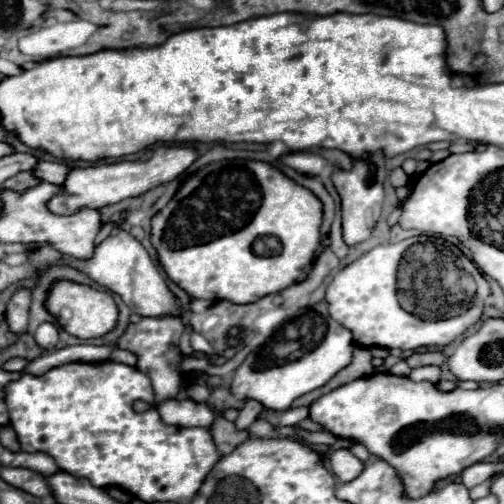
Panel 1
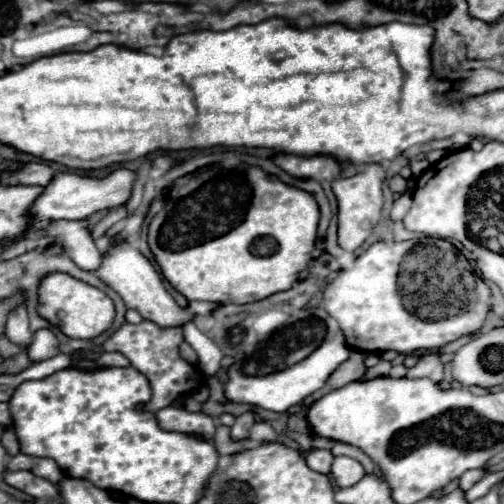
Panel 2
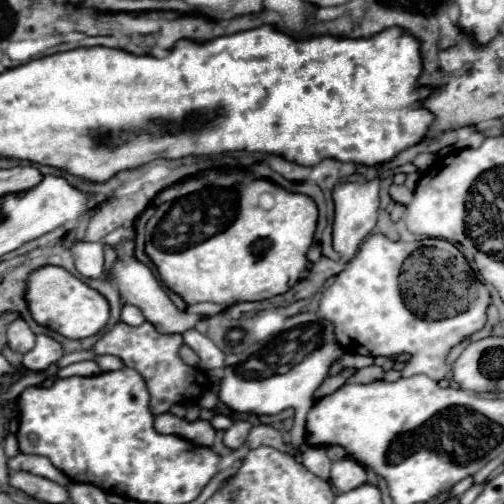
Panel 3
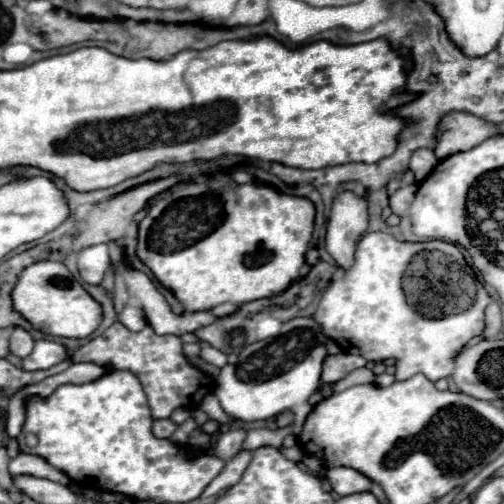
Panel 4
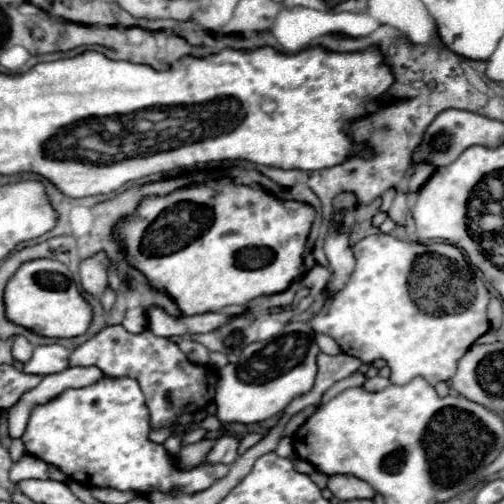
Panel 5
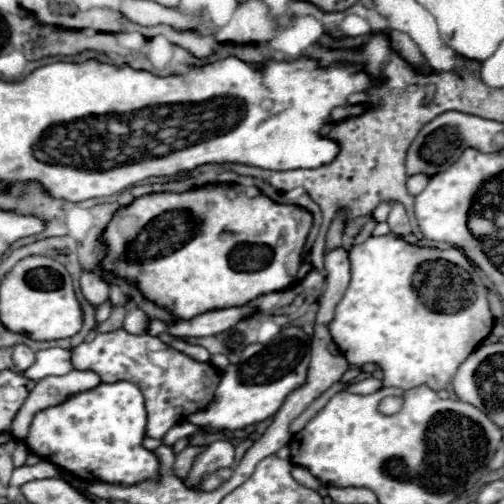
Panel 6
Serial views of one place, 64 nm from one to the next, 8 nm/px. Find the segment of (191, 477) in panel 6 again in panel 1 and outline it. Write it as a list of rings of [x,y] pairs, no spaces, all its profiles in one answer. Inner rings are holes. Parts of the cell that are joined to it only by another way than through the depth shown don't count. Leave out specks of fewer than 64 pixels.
[[[246,400],[246,404],[244,404],[244,408],[240,410],[240,416],[238,416],[238,420],[236,420],[236,428],[240,428],[240,430],[246,430],[256,418],[258,418],[258,414],[262,412],[262,404],[260,402],[256,402],[256,400]]]

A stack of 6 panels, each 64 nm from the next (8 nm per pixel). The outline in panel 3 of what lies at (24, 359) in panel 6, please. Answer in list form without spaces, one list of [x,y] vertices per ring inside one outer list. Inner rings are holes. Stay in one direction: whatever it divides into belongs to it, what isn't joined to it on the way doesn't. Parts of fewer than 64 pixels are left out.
[[[16,318],[10,326],[8,326],[8,346],[20,354],[32,350],[32,344],[34,344],[36,336],[34,332],[28,328],[26,320],[24,318]]]

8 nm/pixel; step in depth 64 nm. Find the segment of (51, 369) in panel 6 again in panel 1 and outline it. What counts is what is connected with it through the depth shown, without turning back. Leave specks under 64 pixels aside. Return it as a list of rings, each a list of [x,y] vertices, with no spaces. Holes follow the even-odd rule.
[[[44,322],[38,326],[38,330],[34,332],[34,338],[36,338],[36,344],[44,350],[54,350],[56,342],[58,342],[58,328],[56,324],[50,324],[50,322]]]

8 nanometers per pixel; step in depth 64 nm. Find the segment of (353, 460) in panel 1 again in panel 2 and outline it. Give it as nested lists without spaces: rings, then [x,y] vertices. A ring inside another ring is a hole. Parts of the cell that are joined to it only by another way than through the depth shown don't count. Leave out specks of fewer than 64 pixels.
[[[336,456],[332,462],[332,478],[336,482],[336,486],[340,488],[348,488],[352,484],[356,484],[356,480],[360,480],[360,476],[364,476],[364,468],[358,460],[348,458],[348,456]]]

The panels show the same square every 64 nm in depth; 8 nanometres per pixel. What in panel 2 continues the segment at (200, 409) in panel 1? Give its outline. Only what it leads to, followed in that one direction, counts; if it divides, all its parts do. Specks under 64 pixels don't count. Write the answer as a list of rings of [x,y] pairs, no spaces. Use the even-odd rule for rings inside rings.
[[[166,406],[156,412],[156,418],[164,430],[198,434],[212,438],[216,432],[216,420],[204,412],[188,412],[184,406]]]

